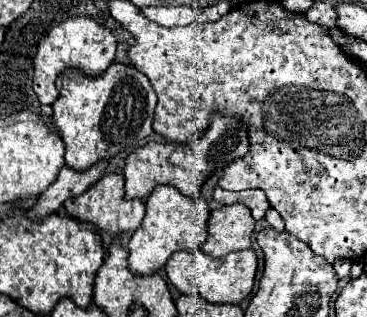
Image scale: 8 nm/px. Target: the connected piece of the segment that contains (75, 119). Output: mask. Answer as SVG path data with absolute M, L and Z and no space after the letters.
M113 63L105 71L105 75L99 77L99 79L89 79L81 71L65 71L57 79L57 87L59 87L61 97L53 103L51 119L53 119L55 131L59 133L63 145L65 145L65 163L73 171L87 171L95 163L109 161L111 157L125 151L127 147L137 145L137 141L143 141L149 135L153 135L151 121L153 121L157 95L153 91L153 87L149 85L147 77L141 75L139 71L135 71L133 67L129 69L129 67L121 65L121 63Z

